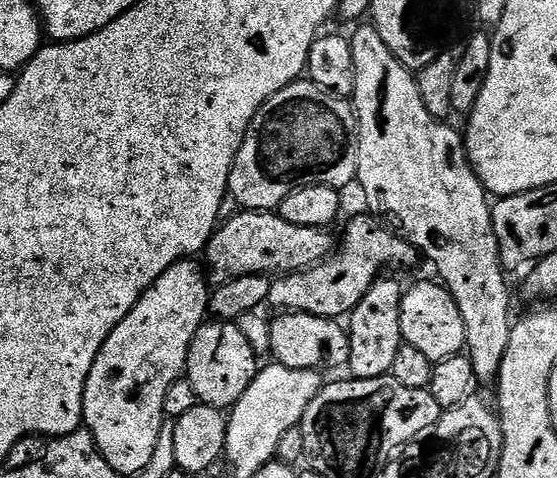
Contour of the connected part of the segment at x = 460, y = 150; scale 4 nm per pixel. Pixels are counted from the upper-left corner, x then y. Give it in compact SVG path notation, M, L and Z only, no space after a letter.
M360 24L353 30L356 31L350 34L350 41L354 52L354 92L350 101L356 112L356 182L369 206L365 207L373 215L391 223L399 237L406 239L436 265L439 281L447 286L458 304L458 312L462 312L462 324L466 324L466 353L474 364L476 381L491 383L500 372L506 344L510 344L514 313L498 240L492 235L490 195L472 171L461 131L426 112L422 92L418 92L416 74L405 68L394 52L386 48L382 36L378 36L371 24Z

